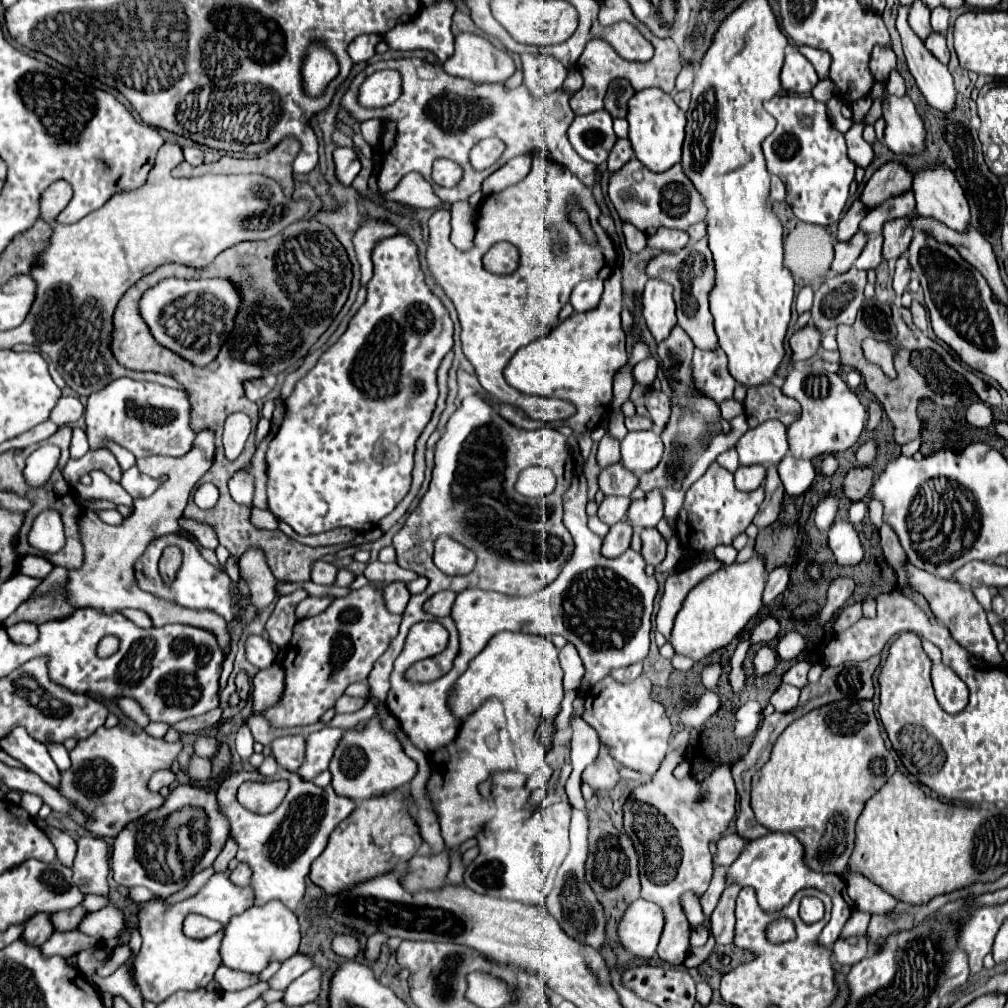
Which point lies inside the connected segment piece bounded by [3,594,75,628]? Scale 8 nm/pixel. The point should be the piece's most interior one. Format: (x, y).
(41, 610)

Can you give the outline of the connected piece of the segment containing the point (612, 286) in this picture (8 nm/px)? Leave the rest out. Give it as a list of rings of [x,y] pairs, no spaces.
[[[615,268],[615,272],[605,280],[605,292],[599,302],[599,308],[583,316],[573,314],[565,322],[557,324],[547,336],[517,350],[517,354],[511,358],[509,366],[505,368],[507,384],[519,390],[521,394],[567,400],[575,406],[579,416],[571,416],[567,420],[557,420],[557,422],[545,422],[537,426],[523,426],[523,416],[520,416],[520,410],[515,406],[501,404],[499,414],[517,428],[525,428],[525,430],[533,430],[541,426],[559,428],[563,424],[571,426],[575,432],[587,432],[589,428],[595,428],[601,422],[603,412],[607,412],[611,406],[613,374],[619,368],[623,368],[623,364],[627,362],[627,350],[625,350],[627,340],[621,328],[621,310],[623,310],[621,270]]]

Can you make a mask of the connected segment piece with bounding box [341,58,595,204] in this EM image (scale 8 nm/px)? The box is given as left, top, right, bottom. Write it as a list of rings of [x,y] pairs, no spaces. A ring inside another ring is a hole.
[[[401,58],[401,60],[389,60],[389,62],[373,62],[363,72],[359,72],[347,92],[341,98],[343,110],[347,110],[355,120],[363,122],[369,118],[377,118],[383,122],[383,134],[381,134],[381,174],[377,176],[379,190],[391,192],[405,174],[419,172],[431,186],[433,192],[443,202],[459,202],[469,198],[473,192],[481,190],[481,184],[487,176],[491,176],[497,168],[501,168],[509,158],[517,154],[529,154],[533,150],[541,152],[553,152],[553,160],[569,168],[583,184],[593,186],[595,182],[595,166],[591,162],[585,162],[569,144],[567,140],[567,128],[571,126],[571,120],[575,118],[571,106],[571,96],[563,90],[555,92],[555,104],[553,100],[535,100],[527,88],[517,86],[513,90],[505,90],[503,84],[481,84],[475,86],[469,80],[459,80],[455,76],[449,76],[443,72],[439,64],[429,64],[421,58]],[[391,68],[401,74],[401,96],[389,104],[387,108],[361,108],[355,106],[359,84],[373,72]],[[497,136],[505,142],[503,156],[487,170],[475,172],[469,164],[469,150],[483,138]],[[435,158],[449,158],[457,162],[463,168],[463,180],[453,190],[447,190],[431,180],[431,162]]]

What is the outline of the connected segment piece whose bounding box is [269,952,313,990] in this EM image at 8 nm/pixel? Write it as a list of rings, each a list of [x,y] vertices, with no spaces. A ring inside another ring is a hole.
[[[297,952],[295,956],[291,956],[289,960],[283,962],[283,966],[279,968],[279,972],[275,976],[269,978],[269,988],[273,990],[285,990],[287,984],[291,984],[291,980],[295,980],[297,976],[301,976],[303,972],[307,972],[313,966],[311,958],[307,954]]]

